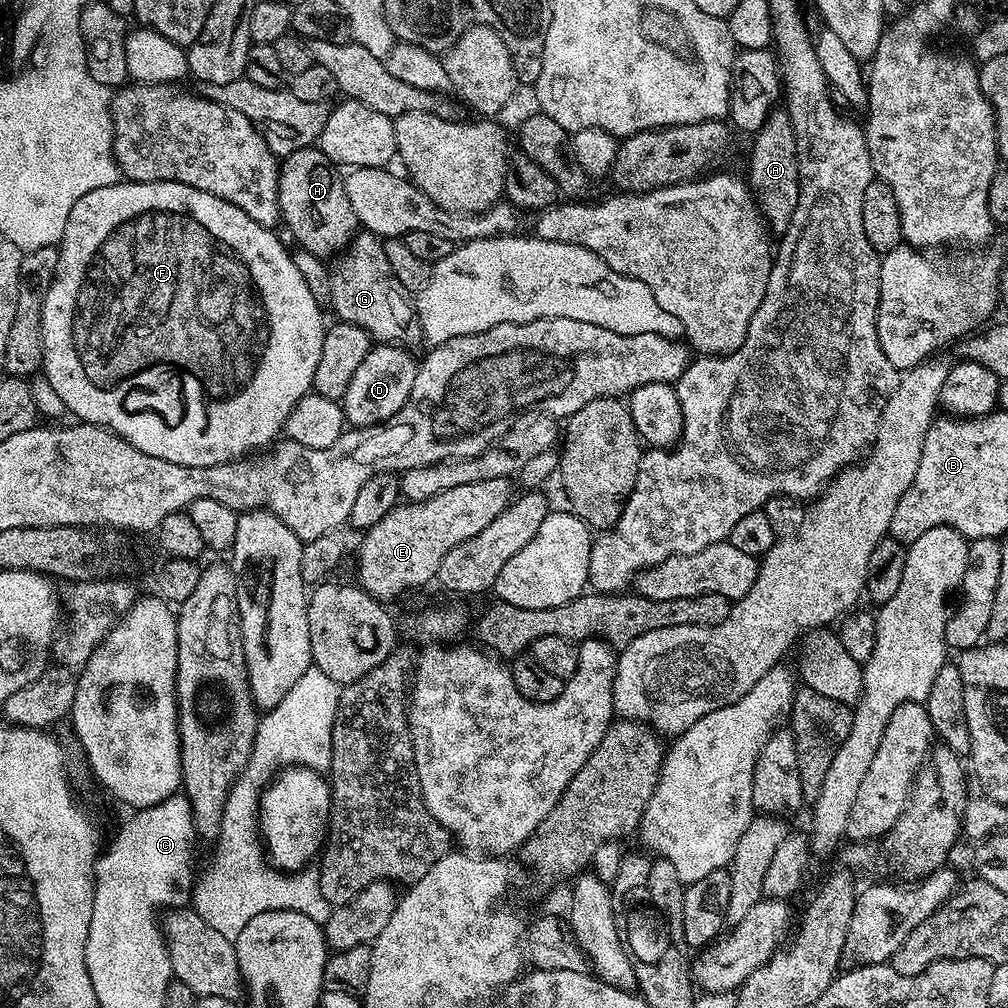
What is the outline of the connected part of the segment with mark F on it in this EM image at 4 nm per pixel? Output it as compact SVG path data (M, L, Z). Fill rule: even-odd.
M169 180L146 182L145 184L121 182L114 186L102 186L98 190L90 190L90 194L78 198L74 210L70 210L70 218L66 222L64 236L58 245L60 257L58 258L56 278L52 281L50 290L46 294L46 302L42 306L42 346L44 347L42 374L50 382L50 386L54 386L55 392L62 397L62 402L66 402L69 413L77 421L85 424L97 424L99 428L109 428L114 435L121 436L126 442L130 442L130 446L142 450L142 454L150 454L154 458L166 458L166 462L178 462L178 466L218 466L247 457L252 454L255 448L265 447L264 449L267 449L283 433L284 423L290 410L294 410L296 403L312 387L314 370L318 370L318 358L322 358L322 342L326 327L326 319L324 320L323 314L320 313L323 312L322 305L314 298L314 294L310 294L310 289L306 287L306 278L302 278L298 266L294 266L292 252L289 249L284 249L283 242L275 236L276 234L273 229L263 228L261 224L254 222L254 218L250 218L250 214L246 214L246 210L238 210L238 206L234 206L214 194L206 194L194 186L186 186Z

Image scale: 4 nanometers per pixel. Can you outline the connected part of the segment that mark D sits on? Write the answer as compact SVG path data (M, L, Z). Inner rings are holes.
M377 343L368 351L366 358L362 358L362 366L358 366L354 378L350 378L350 386L346 386L346 394L342 401L344 419L351 427L365 428L366 426L382 424L394 414L398 414L398 410L402 410L402 406L414 386L418 367L417 357L414 358L412 355L413 353L407 348L401 348L394 344Z

